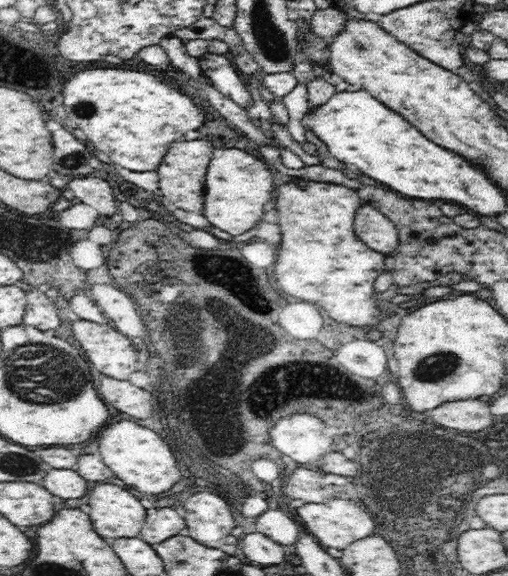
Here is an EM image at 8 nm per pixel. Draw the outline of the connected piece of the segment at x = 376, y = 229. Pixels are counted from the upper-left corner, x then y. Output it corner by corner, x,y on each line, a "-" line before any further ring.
368,204
358,208
354,218
354,232
362,244
368,244
372,250
386,256
392,254
400,244
396,224

